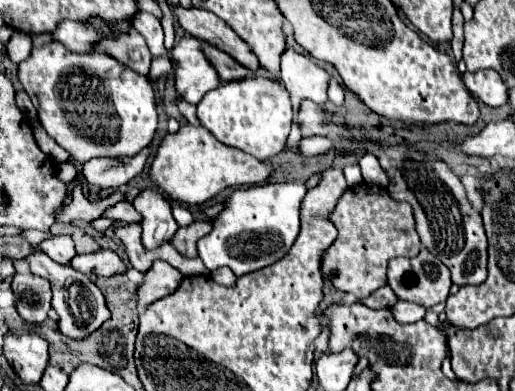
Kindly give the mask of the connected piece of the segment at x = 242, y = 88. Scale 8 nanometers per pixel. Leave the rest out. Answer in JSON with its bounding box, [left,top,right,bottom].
[198,77,292,161]

